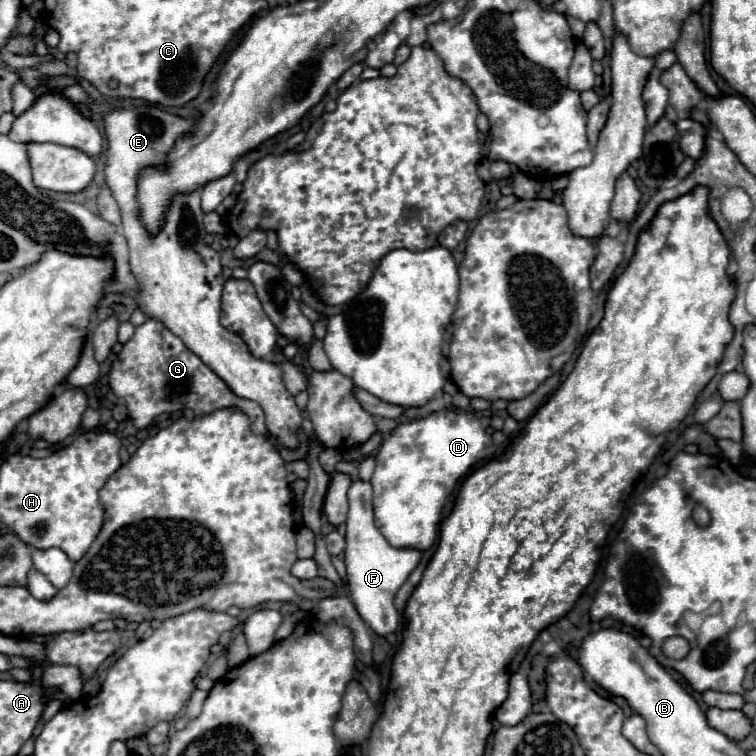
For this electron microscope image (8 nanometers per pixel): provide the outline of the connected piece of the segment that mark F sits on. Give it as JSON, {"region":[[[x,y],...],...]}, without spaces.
{"region":[[[356,479],[348,489],[348,521],[346,521],[346,549],[344,563],[348,573],[350,599],[354,601],[360,617],[378,633],[388,635],[398,627],[398,611],[394,607],[394,595],[398,587],[408,579],[408,575],[416,569],[420,561],[420,551],[416,549],[398,549],[392,547],[384,535],[380,535],[374,525],[372,513],[372,485],[368,481]]]}

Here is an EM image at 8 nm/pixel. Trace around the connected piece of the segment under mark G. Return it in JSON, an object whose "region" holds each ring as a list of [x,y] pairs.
{"region":[[[148,319],[144,325],[136,327],[132,339],[124,343],[110,369],[110,389],[128,407],[128,415],[132,417],[136,429],[146,429],[152,425],[154,417],[162,413],[172,415],[192,409],[196,417],[202,417],[218,409],[238,407],[244,415],[248,415],[252,433],[270,437],[262,407],[254,401],[234,395],[232,389],[182,343],[180,337],[172,335],[160,321],[154,319]]]}

